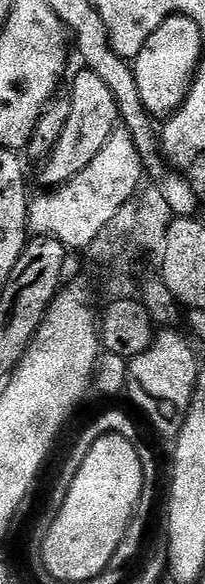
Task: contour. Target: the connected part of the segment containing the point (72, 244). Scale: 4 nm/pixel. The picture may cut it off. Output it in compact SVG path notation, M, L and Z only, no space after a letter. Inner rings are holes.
M124 128L114 129L112 138L104 144L103 150L91 160L86 169L50 191L53 193L34 197L30 201L28 231L39 238L50 236L60 241L66 249L85 250L119 208L134 199L143 175L143 166L132 136Z

